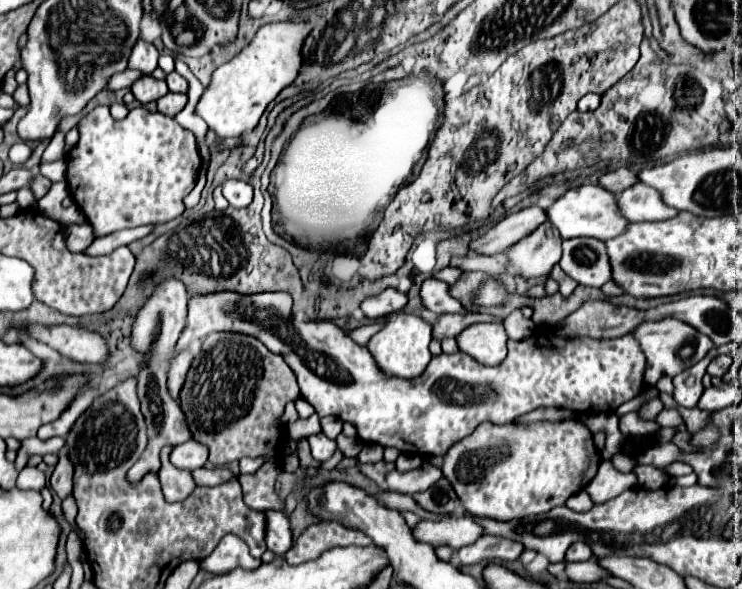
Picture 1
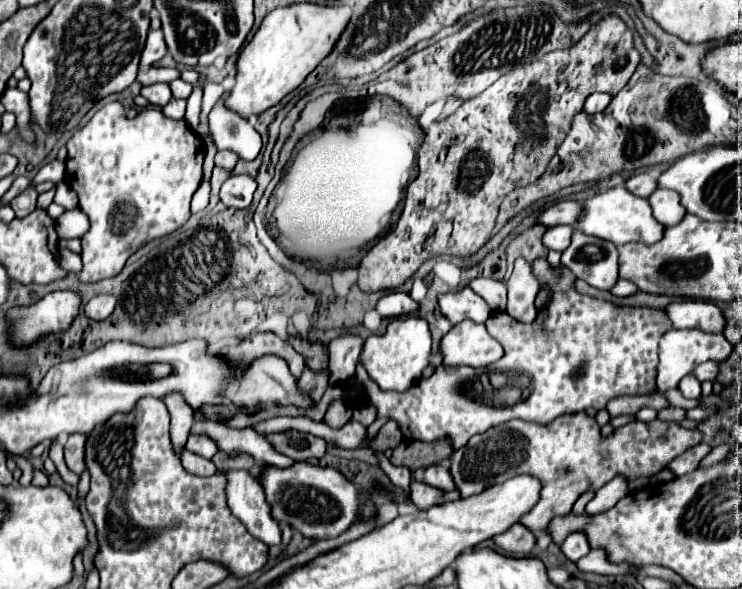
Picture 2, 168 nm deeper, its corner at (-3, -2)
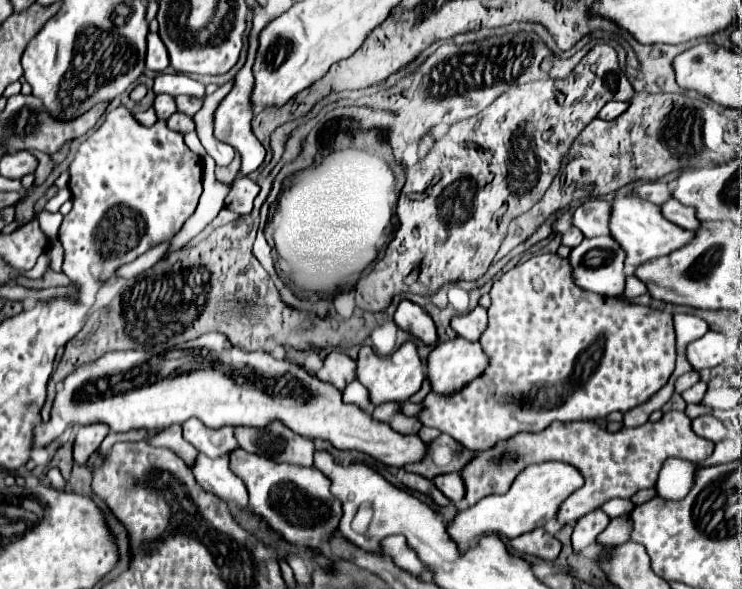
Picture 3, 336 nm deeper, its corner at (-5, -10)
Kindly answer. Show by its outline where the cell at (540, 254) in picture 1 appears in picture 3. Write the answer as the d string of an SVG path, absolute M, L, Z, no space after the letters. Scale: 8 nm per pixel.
M570 227L570 229L568 229L564 235L562 235L562 245L576 247L576 245L580 245L580 243L582 243L582 239L584 239L582 231L580 231L578 227Z

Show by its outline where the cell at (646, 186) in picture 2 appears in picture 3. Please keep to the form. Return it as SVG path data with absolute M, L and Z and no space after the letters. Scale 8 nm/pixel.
M652 181L652 183L644 183L644 185L636 187L636 195L654 203L654 205L662 205L662 203L666 203L666 199L672 197L672 191L666 183Z

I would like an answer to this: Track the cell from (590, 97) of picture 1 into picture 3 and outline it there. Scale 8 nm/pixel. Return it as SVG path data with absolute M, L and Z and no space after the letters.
M610 101L604 105L604 109L598 113L600 119L616 119L618 115L622 115L626 109L630 107L630 103L620 103L620 101Z

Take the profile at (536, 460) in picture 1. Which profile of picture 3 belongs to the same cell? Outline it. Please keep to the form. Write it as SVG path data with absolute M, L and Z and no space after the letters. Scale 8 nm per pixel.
M668 411L658 423L648 421L634 429L622 427L616 433L610 433L592 421L558 421L540 433L514 435L514 439L506 439L492 449L478 453L464 467L462 477L466 483L466 501L468 505L476 505L488 495L506 493L516 475L532 463L564 461L578 467L586 479L586 483L574 491L558 511L558 517L564 523L576 523L582 515L602 507L614 497L630 499L640 489L654 487L658 471L668 457L680 457L694 463L710 457L714 443L698 437L690 423L692 421L682 411Z

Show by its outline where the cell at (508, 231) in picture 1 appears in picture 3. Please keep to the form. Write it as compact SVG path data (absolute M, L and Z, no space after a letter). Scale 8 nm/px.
M590 199L574 211L572 225L576 225L586 237L608 235L610 211L612 211L612 201L606 201L606 199L594 199L592 201Z

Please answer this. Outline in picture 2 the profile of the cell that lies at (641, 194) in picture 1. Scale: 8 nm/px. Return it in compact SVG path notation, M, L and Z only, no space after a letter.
M656 189L650 197L648 203L652 207L652 215L658 223L662 223L664 227L676 225L680 223L680 219L686 215L684 207L680 205L680 195L676 195L676 191L672 189Z

